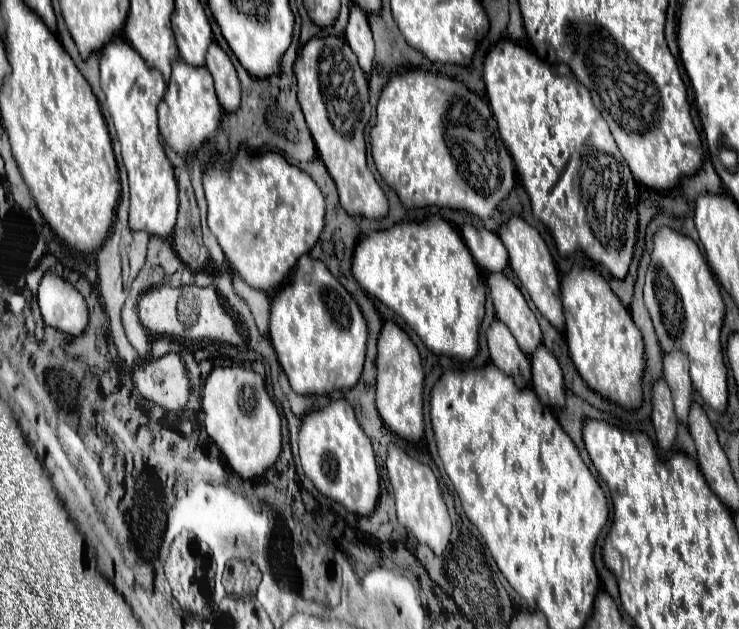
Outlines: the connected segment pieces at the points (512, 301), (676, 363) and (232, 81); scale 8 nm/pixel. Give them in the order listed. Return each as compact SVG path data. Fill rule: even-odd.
M488 274L488 288L496 316L512 330L524 354L532 354L540 342L540 326L520 288L504 274Z
M674 352L664 356L664 380L670 386L674 410L682 424L688 422L688 410L692 404L692 382L688 358L684 352Z
M216 42L210 44L204 66L210 70L216 82L216 94L222 108L226 112L234 112L240 106L240 82L230 58Z

